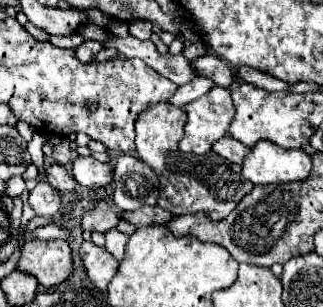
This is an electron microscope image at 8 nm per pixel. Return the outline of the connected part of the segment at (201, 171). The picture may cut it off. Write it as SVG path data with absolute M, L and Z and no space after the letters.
M167 102L151 106L137 118L139 122L135 122L137 156L159 176L159 206L163 210L171 210L173 216L205 212L213 222L221 222L235 210L241 198L251 192L253 184L243 178L239 164L227 162L213 150L203 156L179 152L185 118L181 108L167 106Z

